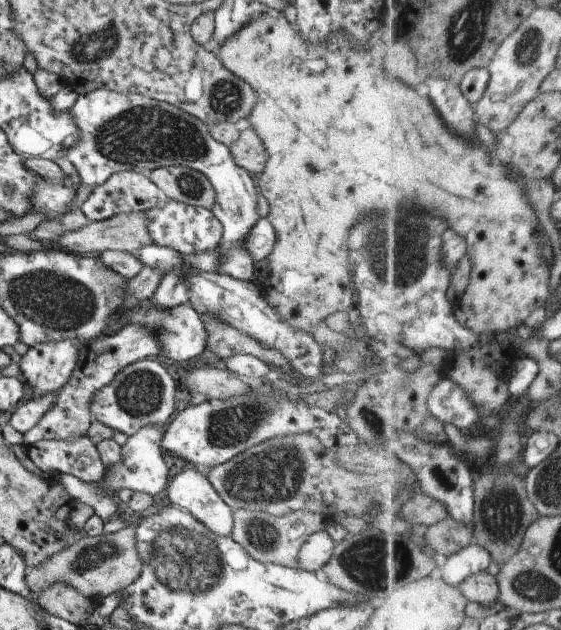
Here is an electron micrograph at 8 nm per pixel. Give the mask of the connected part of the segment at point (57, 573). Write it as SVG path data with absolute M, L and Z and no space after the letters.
M133 525L114 534L87 535L81 540L77 540L75 544L67 546L65 550L47 558L41 566L35 566L35 568L26 566L25 582L35 596L41 594L41 590L45 590L47 586L65 582L67 586L71 586L79 594L83 594L85 598L100 602L109 597L109 594L126 589L127 586L139 579L143 562L135 550L135 542L137 542L137 538L135 538Z

